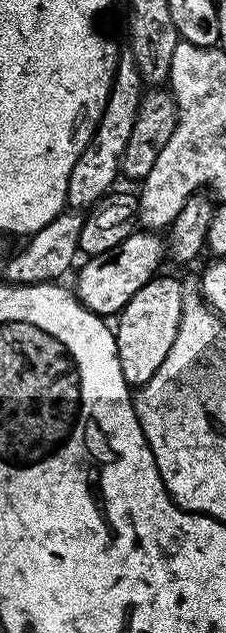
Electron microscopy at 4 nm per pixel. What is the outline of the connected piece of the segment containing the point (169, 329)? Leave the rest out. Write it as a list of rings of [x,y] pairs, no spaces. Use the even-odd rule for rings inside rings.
[[[158,275],[153,277],[122,307],[116,314],[115,336],[119,367],[123,371],[123,379],[130,387],[140,387],[159,371],[163,359],[171,351],[171,343],[175,343],[175,335],[179,335],[179,323],[183,315],[183,291],[186,286],[173,277]]]

